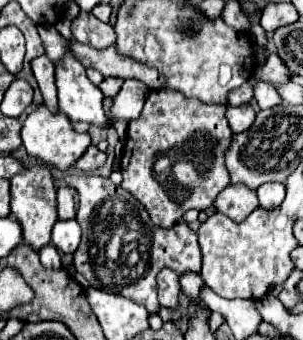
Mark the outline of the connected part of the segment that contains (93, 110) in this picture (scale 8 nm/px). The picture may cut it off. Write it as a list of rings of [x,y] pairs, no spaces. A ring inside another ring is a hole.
[[[67,41],[65,57],[55,63],[55,85],[59,111],[63,111],[71,121],[87,121],[95,125],[109,123],[103,111],[103,93],[93,85],[81,61],[69,51],[71,41]]]

